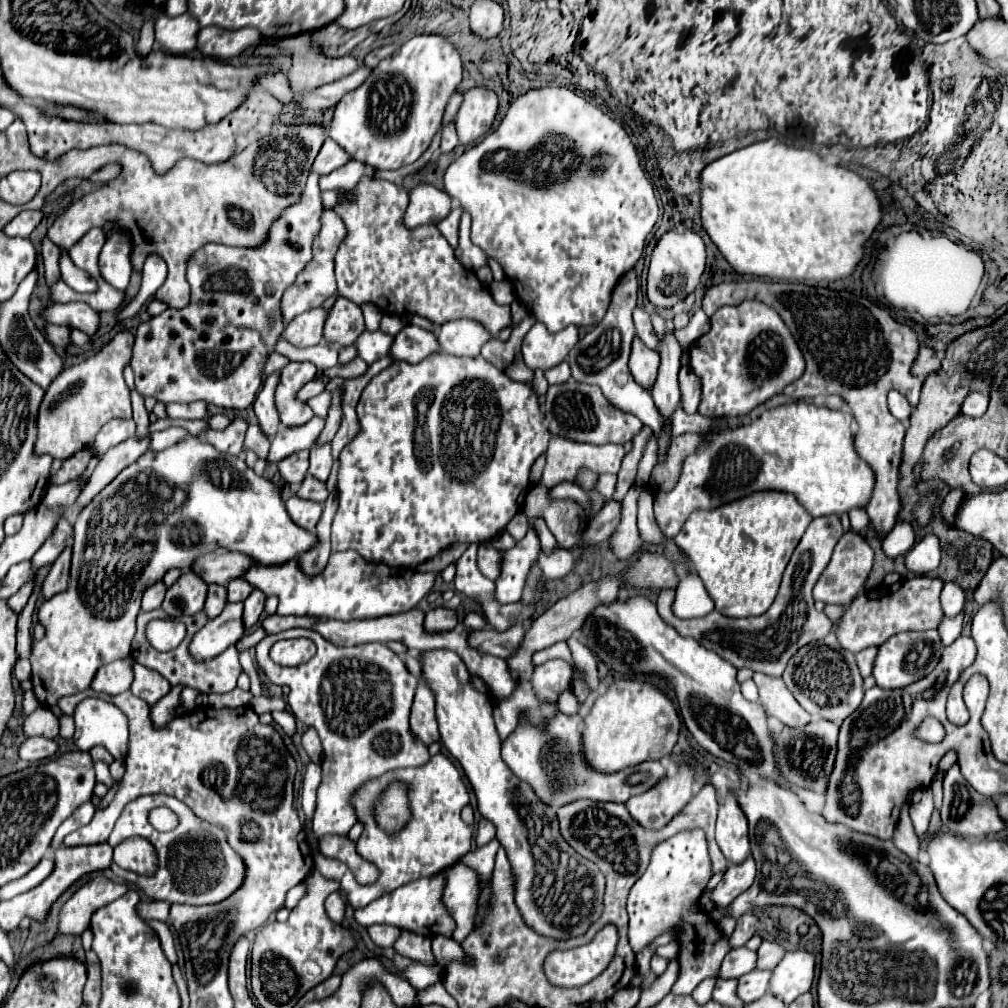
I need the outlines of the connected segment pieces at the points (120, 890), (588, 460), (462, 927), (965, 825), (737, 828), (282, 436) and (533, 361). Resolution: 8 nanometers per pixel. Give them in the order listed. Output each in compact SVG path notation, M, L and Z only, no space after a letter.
M103 875L81 885L75 895L61 907L59 924L55 937L62 934L81 935L90 927L91 915L121 897L127 891L127 883L115 883Z
M551 437L549 449L547 449L547 463L543 471L541 483L545 487L555 487L563 481L577 483L577 473L581 469L589 469L593 473L613 473L617 475L621 469L621 461L625 457L623 445L589 445L589 443L577 443L577 441L567 441L567 437Z
M457 863L445 871L445 893L441 895L447 913L455 921L453 939L463 941L467 933L475 927L477 899L479 899L479 879L473 869Z
M951 765L951 769L943 777L943 805L941 805L941 821L951 833L959 833L961 837L983 837L991 833L999 833L1005 829L1005 823L1001 821L995 801L989 797L983 797L977 793L961 775L959 765Z
M733 793L725 795L725 805L719 807L717 817L717 845L721 853L735 865L741 865L749 855L749 837L747 837L747 817L741 813Z
M313 417L309 423L301 427L281 427L277 431L277 437L271 441L271 451L267 461L269 463L279 463L281 459L293 455L295 451L301 449L311 449L319 433L323 431L325 421L321 417Z
M535 323L523 341L523 359L531 369L543 369L559 365L579 341L579 327L569 325L559 333L549 333L543 323Z

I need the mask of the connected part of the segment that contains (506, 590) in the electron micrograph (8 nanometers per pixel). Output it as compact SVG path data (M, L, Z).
M529 527L529 533L515 543L513 549L505 551L505 563L503 563L503 573L495 581L495 597L499 603L517 603L521 599L521 591L529 573L531 563L539 557L541 545L539 545L539 535L535 527Z

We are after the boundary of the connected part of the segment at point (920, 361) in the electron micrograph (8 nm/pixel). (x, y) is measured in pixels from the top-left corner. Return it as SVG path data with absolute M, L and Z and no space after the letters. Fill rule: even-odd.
M921 347L921 349L919 349L917 363L913 365L913 373L915 373L915 375L923 375L923 377L927 377L929 373L937 371L939 365L941 365L941 361L937 359L935 351L929 349L929 347Z

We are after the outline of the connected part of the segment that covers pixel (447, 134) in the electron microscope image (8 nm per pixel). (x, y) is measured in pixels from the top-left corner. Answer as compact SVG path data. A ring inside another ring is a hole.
M447 125L443 129L443 137L441 137L441 151L443 153L449 153L457 145L459 145L459 139L457 139L457 133L455 133L455 125Z

